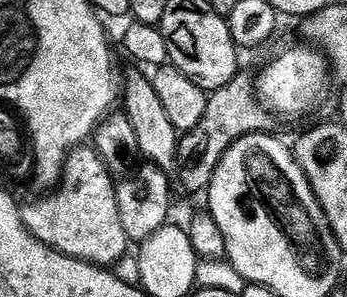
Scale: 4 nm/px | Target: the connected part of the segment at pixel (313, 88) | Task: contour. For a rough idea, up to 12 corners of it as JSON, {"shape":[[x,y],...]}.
{"shape":[[300,42],[254,77],[271,114],[303,116],[327,88],[329,61]]}

